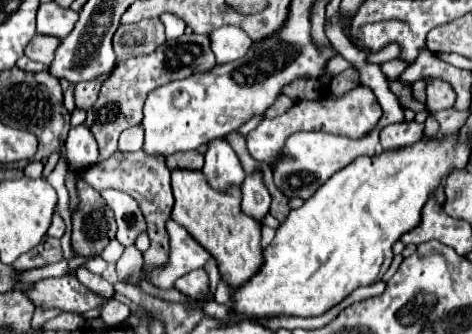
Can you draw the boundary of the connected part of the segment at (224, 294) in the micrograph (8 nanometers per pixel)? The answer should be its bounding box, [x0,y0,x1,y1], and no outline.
[214,279,231,304]

